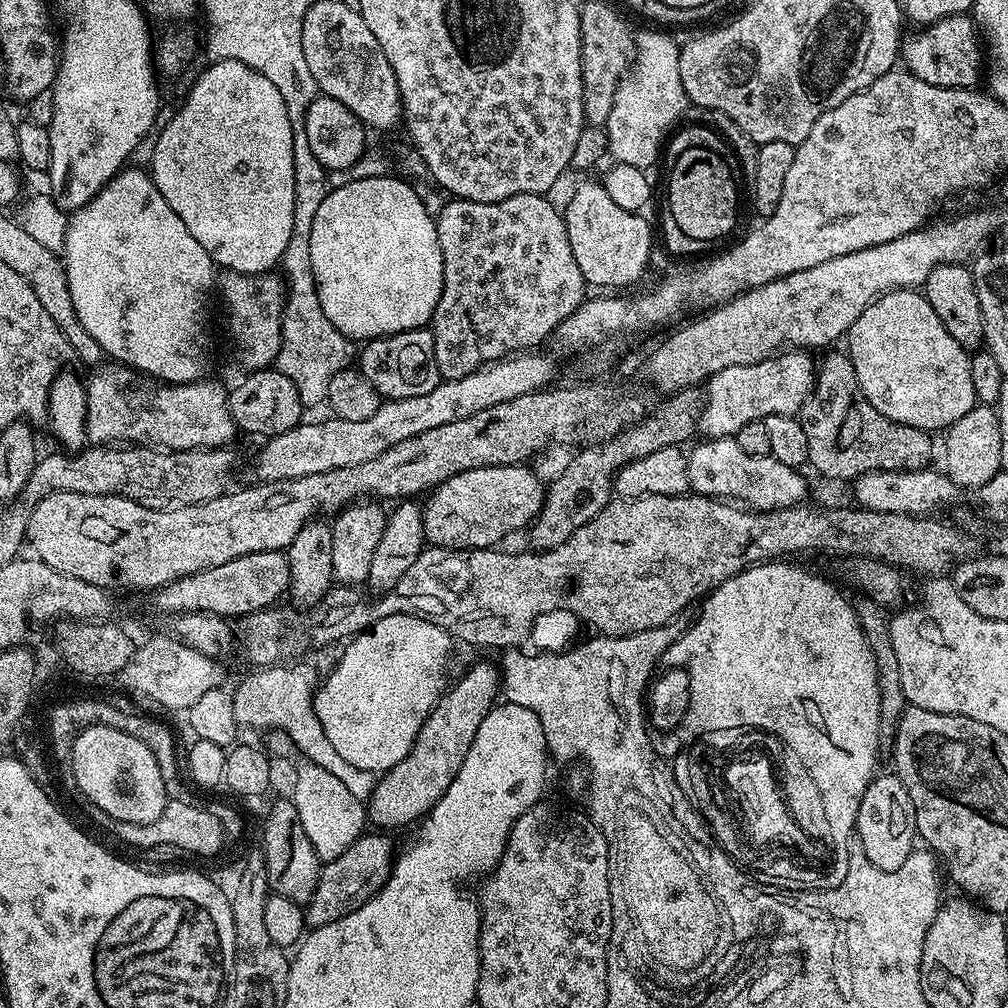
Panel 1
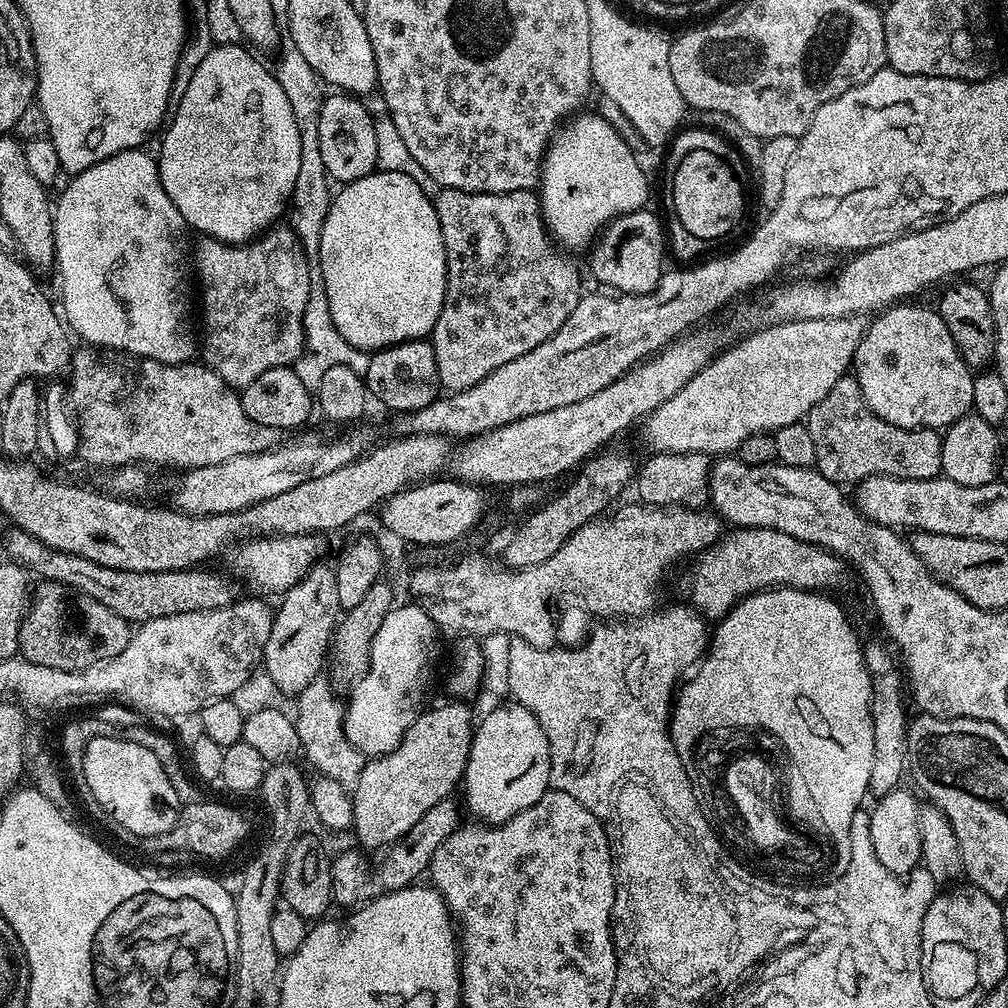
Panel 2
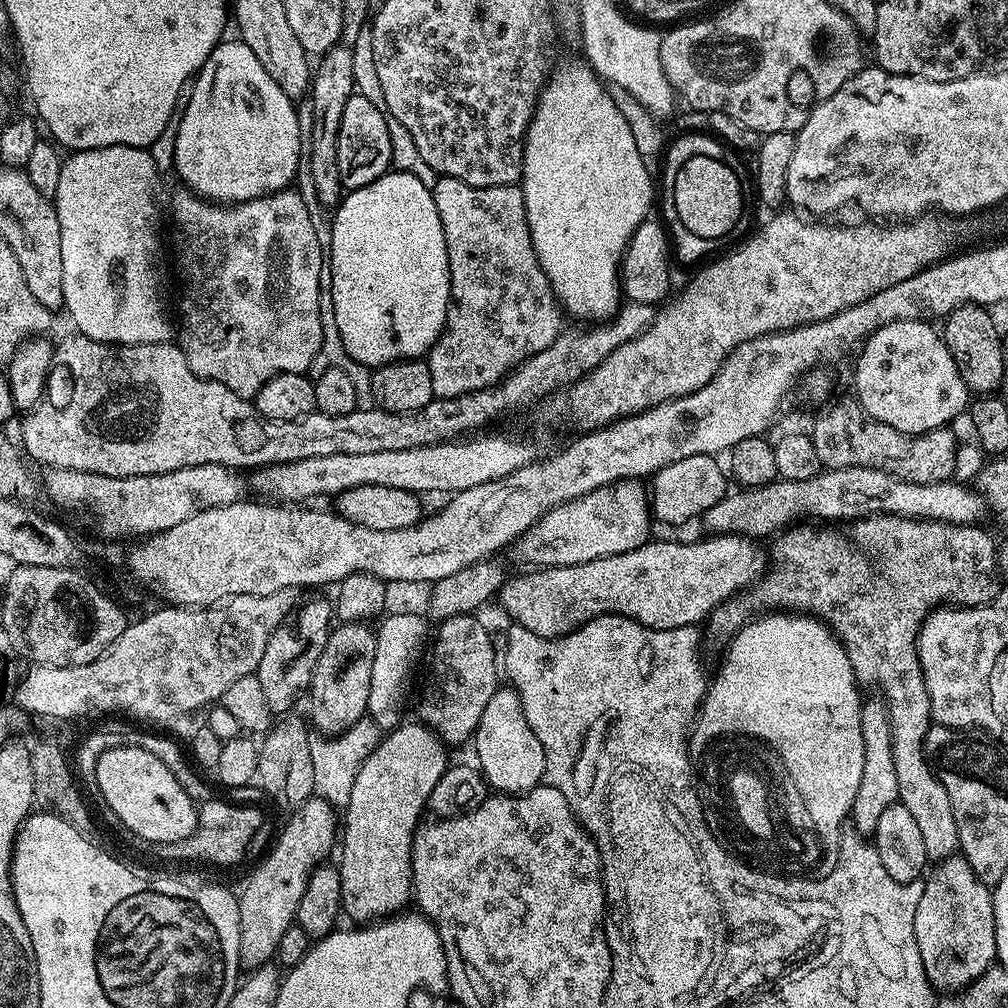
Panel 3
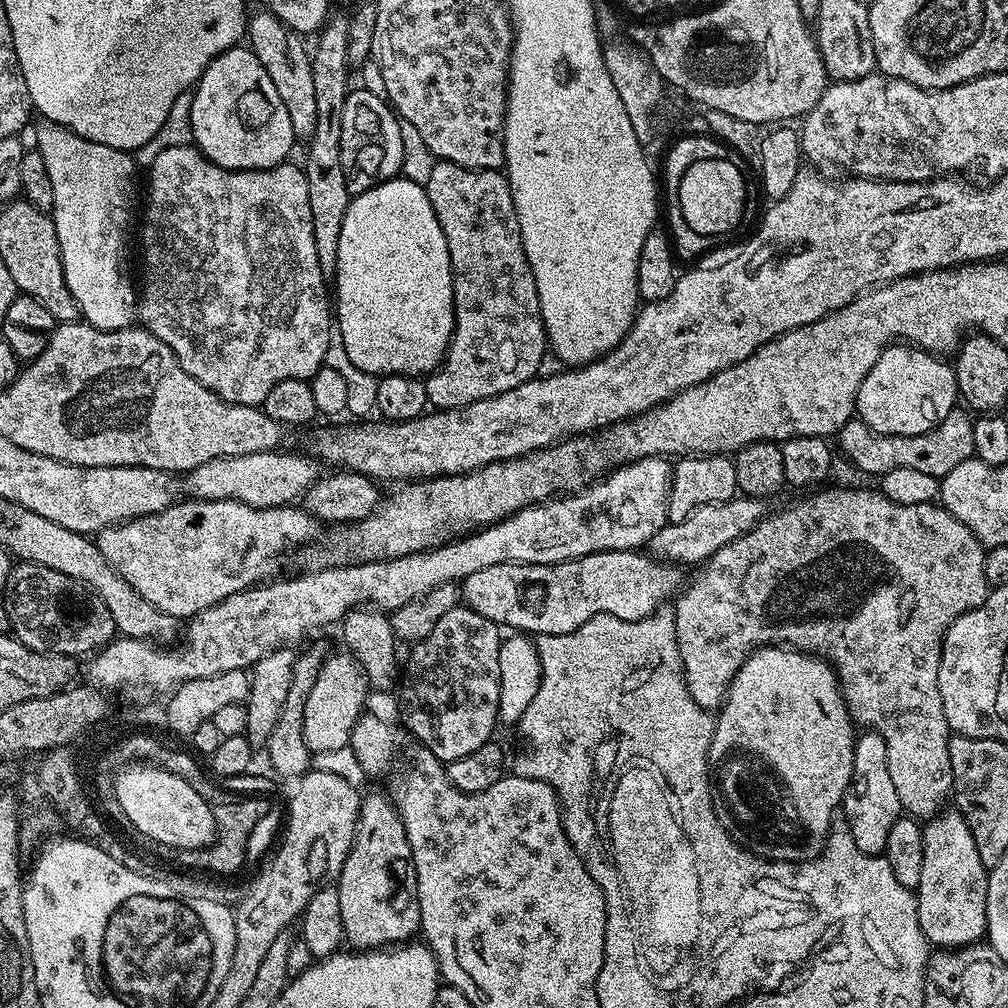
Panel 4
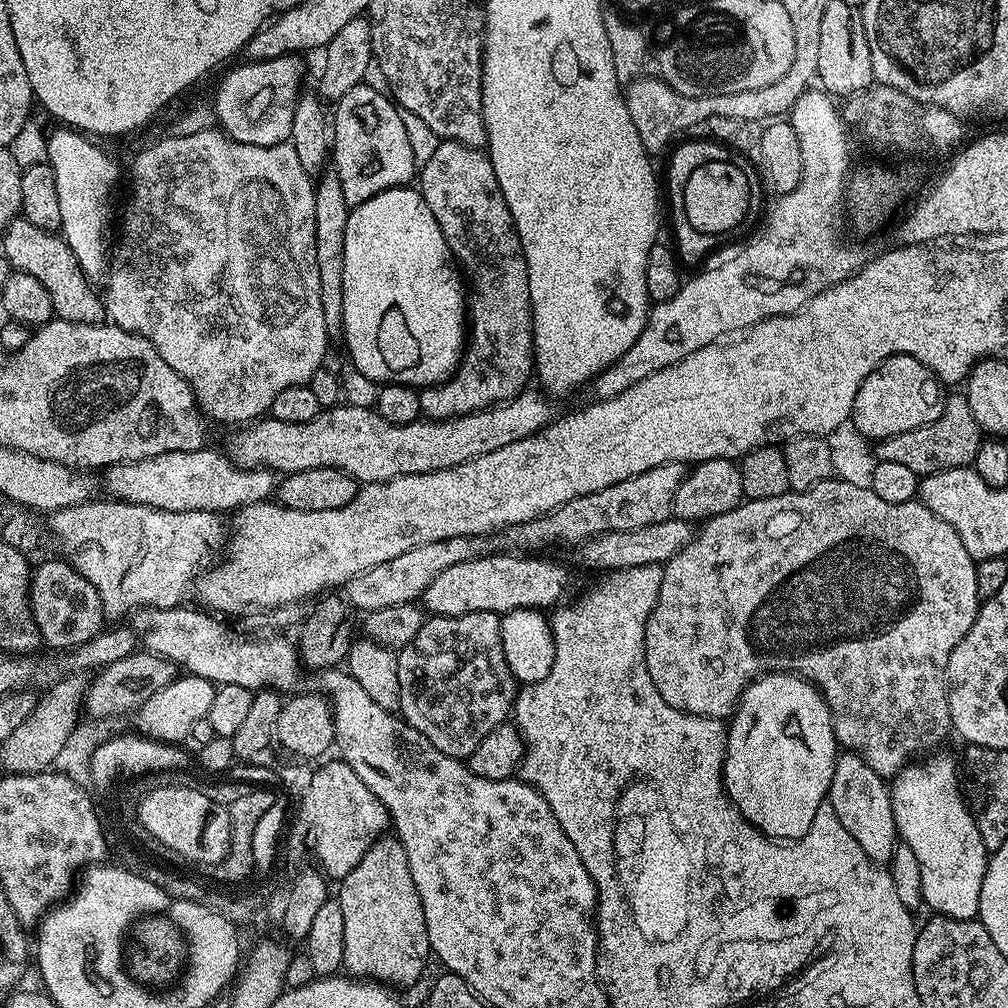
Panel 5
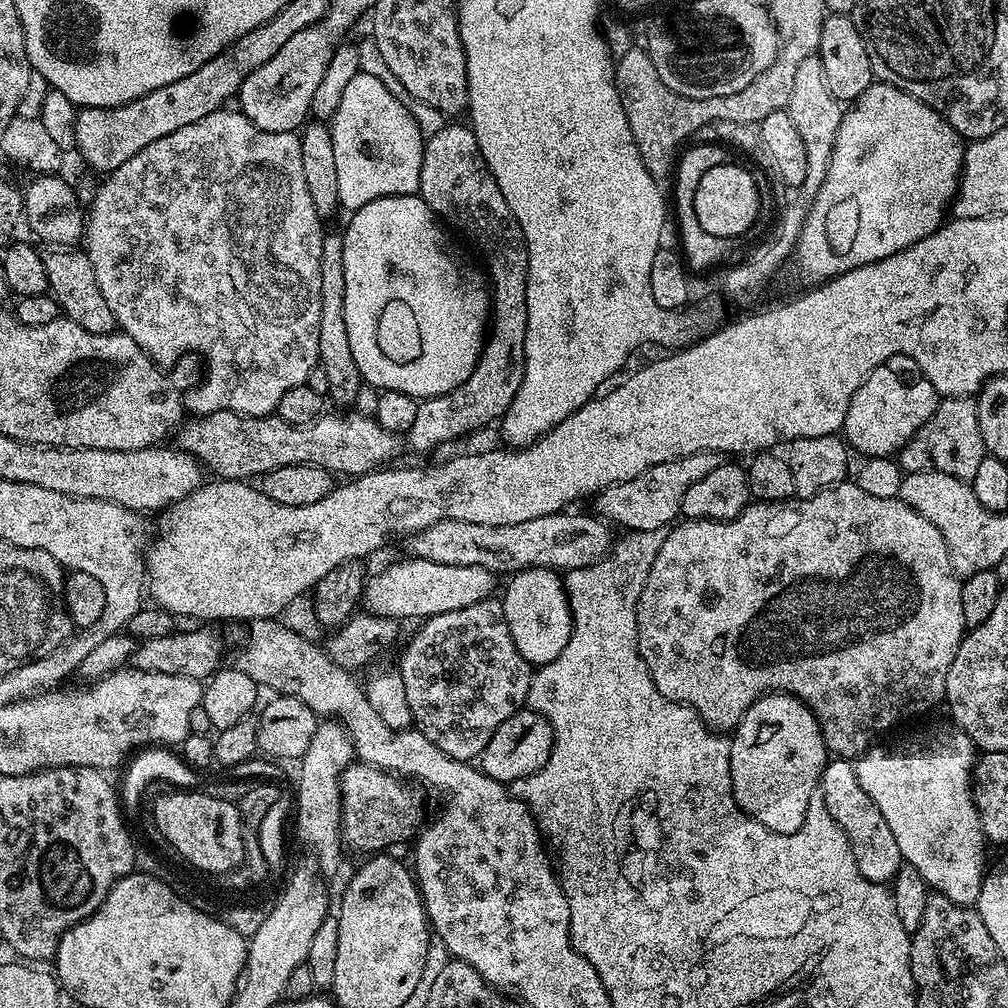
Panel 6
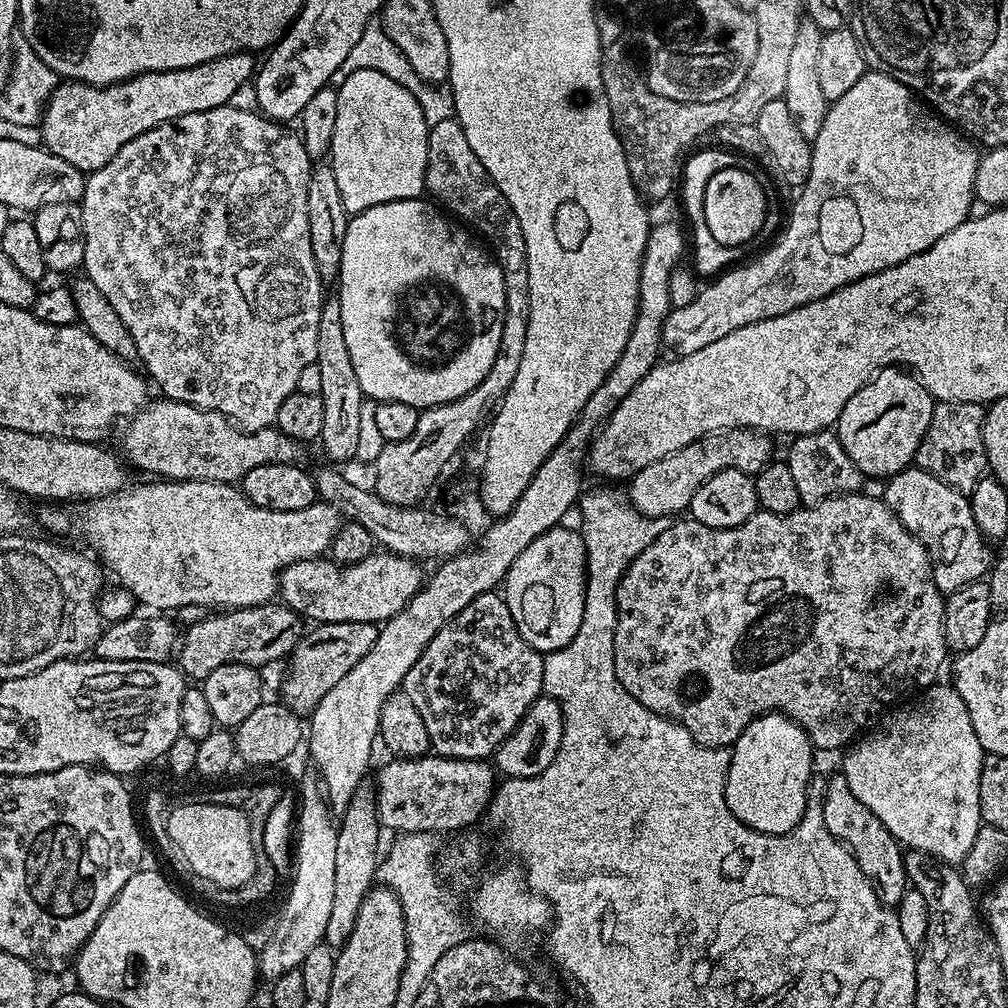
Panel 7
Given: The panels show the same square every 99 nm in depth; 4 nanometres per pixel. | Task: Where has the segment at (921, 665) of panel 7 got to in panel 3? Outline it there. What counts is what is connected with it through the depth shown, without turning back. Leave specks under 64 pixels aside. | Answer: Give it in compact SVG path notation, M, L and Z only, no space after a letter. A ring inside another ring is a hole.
M877 515L866 516L857 519L853 523L852 529L849 530L848 536L844 532L839 532L839 527L824 526L828 528L796 528L798 526L789 527L787 530L781 531L779 535L771 541L770 544L770 567L765 571L764 575L752 585L751 588L736 593L731 596L722 606L718 606L712 615L706 621L706 632L713 636L716 640L727 642L736 635L739 628L743 628L749 620L761 615L767 614L773 610L787 610L797 614L811 614L817 620L823 620L832 633L840 639L848 657L852 663L852 669L856 675L857 681L861 685L877 684L881 688L883 699L886 701L892 718L892 737L894 738L894 766L898 769L898 794L900 795L899 803L906 806L906 810L910 810L910 814L914 814L916 823L922 834L922 839L926 842L926 854L929 861L939 862L947 859L948 856L957 855L960 847L960 839L958 838L958 826L954 822L954 806L950 806L950 794L946 794L946 786L942 786L942 782L937 778L933 765L924 754L924 739L929 728L932 727L934 721L932 719L932 711L930 710L930 694L926 690L926 682L922 674L922 666L920 659L916 653L916 637L920 635L920 627L924 624L924 620L930 612L935 612L941 606L959 606L961 608L978 608L982 604L991 604L997 594L1000 593L1002 581L1000 571L996 565L996 545L997 537L992 537L986 529L980 528L973 524L948 524L946 521L938 520L921 520L912 519L908 516L893 515Z

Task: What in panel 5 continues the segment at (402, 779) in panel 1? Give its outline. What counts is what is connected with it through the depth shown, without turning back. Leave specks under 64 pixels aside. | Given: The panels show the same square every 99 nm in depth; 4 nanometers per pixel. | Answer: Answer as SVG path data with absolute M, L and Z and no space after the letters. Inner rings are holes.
M395 835L381 836L370 850L366 850L362 862L358 862L354 870L350 870L350 874L344 877L339 888L338 899L342 906L346 929L343 971L352 978L369 982L387 982L396 990L418 983L424 967L427 966L428 960L430 961L432 947L428 941L426 914L422 914L422 898L414 886L414 878L410 878L406 850Z

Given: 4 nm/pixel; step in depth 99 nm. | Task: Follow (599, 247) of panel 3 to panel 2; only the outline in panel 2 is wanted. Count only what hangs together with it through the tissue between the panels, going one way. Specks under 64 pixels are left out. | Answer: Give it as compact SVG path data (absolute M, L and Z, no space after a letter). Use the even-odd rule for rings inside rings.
M600 114L584 115L573 115L557 131L548 144L544 163L540 165L540 212L544 215L544 226L548 229L549 236L564 250L587 249L611 220L624 216L627 212L641 211L648 200L648 180L644 177L643 166L636 161L637 153Z

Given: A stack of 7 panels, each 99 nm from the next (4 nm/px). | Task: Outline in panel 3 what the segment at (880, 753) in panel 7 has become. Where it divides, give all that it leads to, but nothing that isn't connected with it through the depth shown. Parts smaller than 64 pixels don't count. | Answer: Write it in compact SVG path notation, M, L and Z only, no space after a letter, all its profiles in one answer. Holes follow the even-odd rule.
M962 854L939 861L931 872L924 880L918 910L914 910L914 938L933 989L940 994L955 994L967 989L997 959L992 888L970 870L970 862Z

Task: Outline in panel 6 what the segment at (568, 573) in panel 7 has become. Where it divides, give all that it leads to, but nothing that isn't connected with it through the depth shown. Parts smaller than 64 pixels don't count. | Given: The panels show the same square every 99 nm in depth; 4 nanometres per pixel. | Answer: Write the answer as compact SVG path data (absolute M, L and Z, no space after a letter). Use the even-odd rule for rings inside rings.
M526 568L509 580L512 581L502 595L504 621L508 623L518 654L529 666L554 662L554 658L566 650L572 633L572 611L561 573L550 568Z

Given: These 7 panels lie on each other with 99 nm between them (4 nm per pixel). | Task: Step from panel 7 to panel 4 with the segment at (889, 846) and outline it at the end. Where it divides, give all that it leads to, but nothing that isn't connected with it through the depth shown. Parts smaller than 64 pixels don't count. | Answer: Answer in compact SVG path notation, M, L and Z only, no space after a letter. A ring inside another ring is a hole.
M864 730L856 736L852 777L842 805L843 823L854 838L854 846L871 856L883 853L890 826L901 819L902 809L898 794L894 794L894 781L890 779L886 744L877 732Z

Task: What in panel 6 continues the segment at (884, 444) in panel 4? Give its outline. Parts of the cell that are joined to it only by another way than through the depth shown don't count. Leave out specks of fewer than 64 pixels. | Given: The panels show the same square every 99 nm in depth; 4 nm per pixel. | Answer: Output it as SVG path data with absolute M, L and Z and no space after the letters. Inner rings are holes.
M949 396L936 405L928 423L905 442L898 453L898 463L905 473L925 471L924 452L935 471L950 474L959 480L971 481L986 455L982 430L978 430L978 410L971 396Z

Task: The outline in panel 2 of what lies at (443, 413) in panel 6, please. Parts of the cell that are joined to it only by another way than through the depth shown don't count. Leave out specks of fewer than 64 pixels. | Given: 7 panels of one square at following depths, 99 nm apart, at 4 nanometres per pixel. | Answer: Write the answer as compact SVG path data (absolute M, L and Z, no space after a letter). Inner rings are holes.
M441 188L434 203L446 250L446 294L438 322L430 333L430 343L438 362L441 389L451 394L482 382L498 366L506 366L506 362L514 362L521 354L530 354L534 346L542 346L570 318L582 289L580 272L568 257L571 255L557 247L544 226L540 198L535 191L490 194Z

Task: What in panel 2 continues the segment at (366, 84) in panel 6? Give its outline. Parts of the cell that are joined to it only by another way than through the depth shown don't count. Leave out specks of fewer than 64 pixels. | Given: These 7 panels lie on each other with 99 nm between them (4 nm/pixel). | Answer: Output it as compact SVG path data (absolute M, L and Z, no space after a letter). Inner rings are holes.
M351 94L325 95L318 118L318 150L322 150L322 162L326 162L329 177L340 180L341 185L377 171L378 141L374 138L372 115L363 99Z

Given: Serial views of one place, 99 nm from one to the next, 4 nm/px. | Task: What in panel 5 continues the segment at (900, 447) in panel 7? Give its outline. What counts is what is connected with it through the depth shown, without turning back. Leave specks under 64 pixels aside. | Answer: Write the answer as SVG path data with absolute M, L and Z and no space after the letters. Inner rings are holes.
M887 356L862 382L854 398L852 421L867 441L879 442L934 422L942 414L945 399L945 385L922 362L909 356Z

